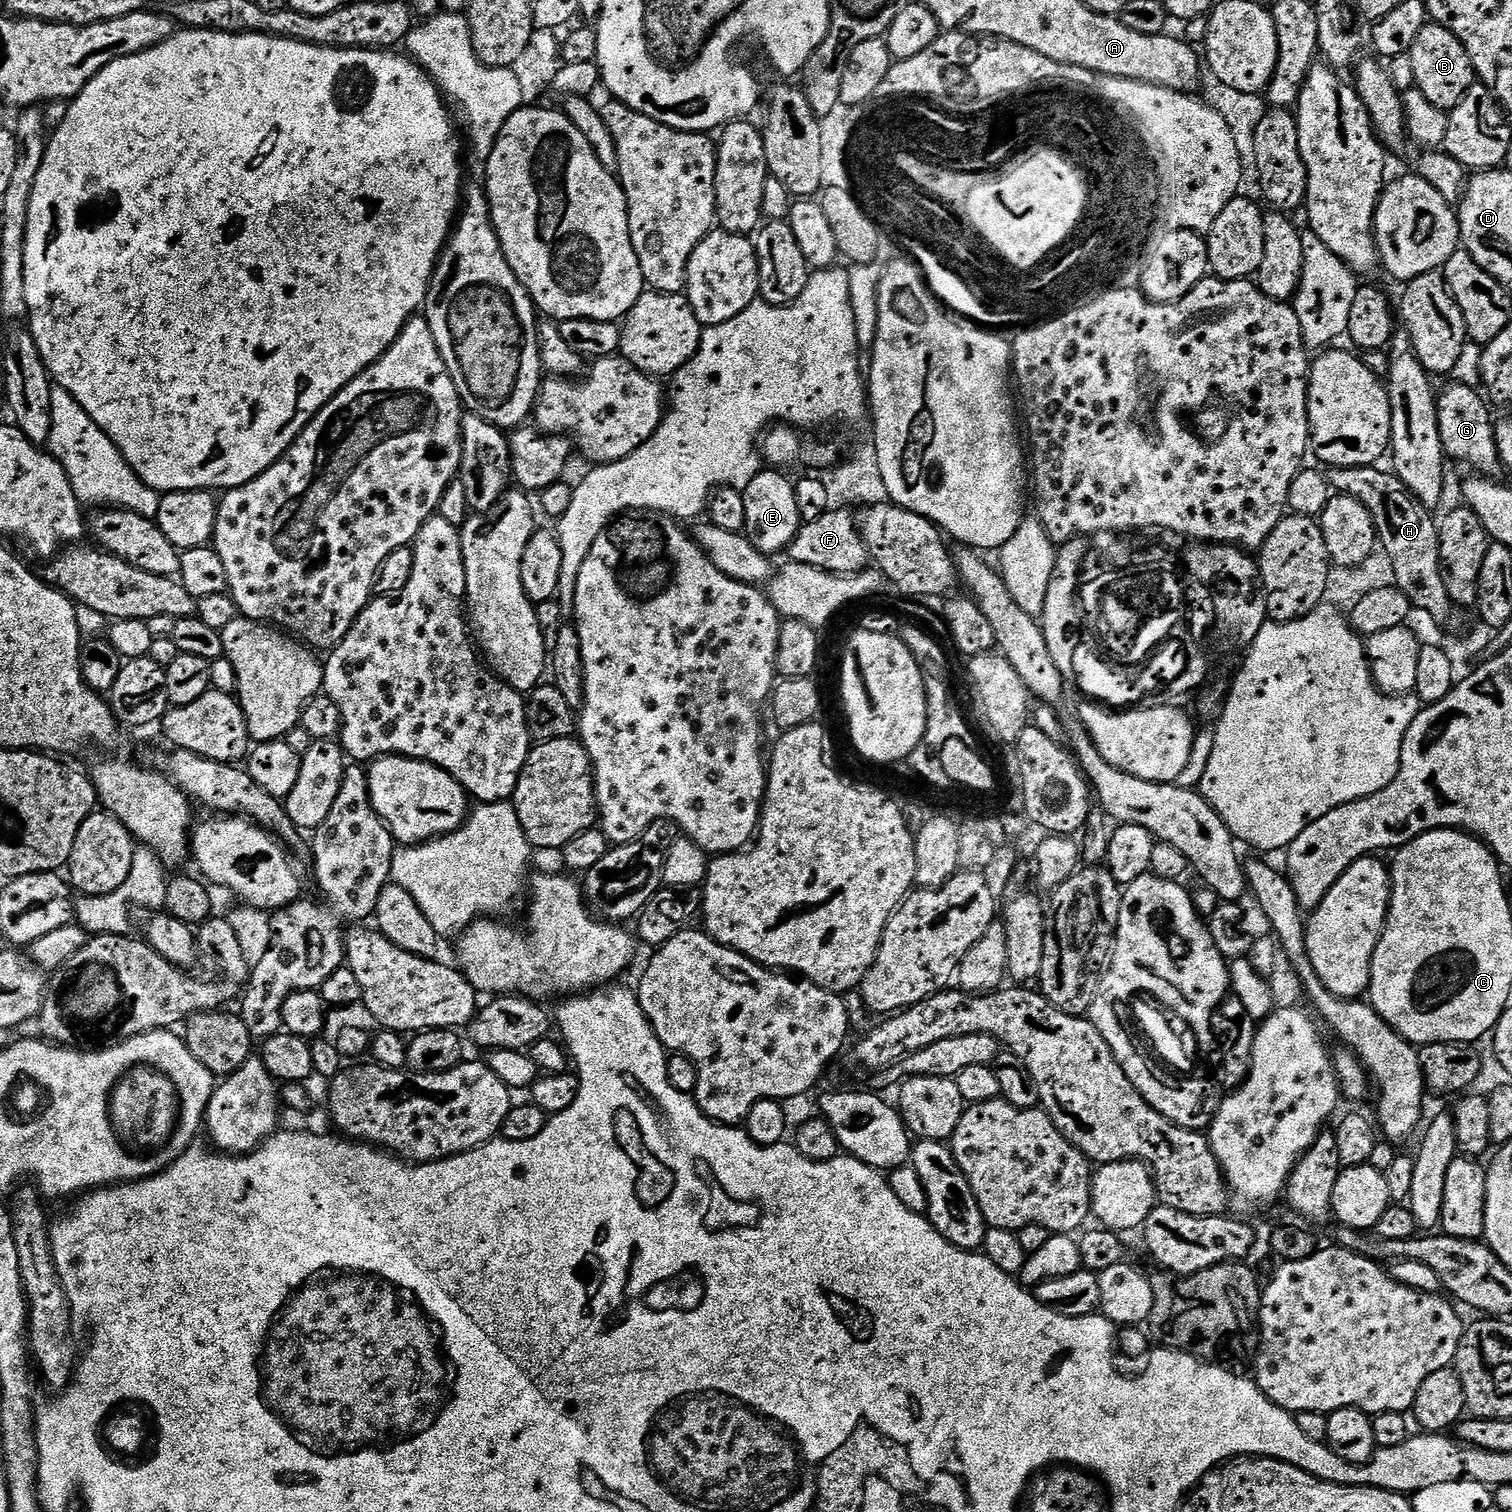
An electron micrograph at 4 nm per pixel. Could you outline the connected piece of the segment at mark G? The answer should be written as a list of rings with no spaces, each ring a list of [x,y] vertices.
[[[1459,382],[1449,383],[1445,392],[1439,393],[1436,401],[1438,410],[1438,430],[1442,434],[1444,455],[1449,461],[1457,460],[1460,464],[1472,468],[1473,473],[1489,478],[1501,471],[1502,465],[1498,458],[1498,446],[1494,438],[1494,416],[1488,413],[1488,404],[1476,393],[1477,389],[1470,384]]]

